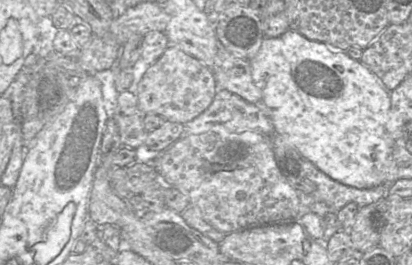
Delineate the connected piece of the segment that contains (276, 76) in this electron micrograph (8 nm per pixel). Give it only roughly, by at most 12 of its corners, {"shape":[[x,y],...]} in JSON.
{"shape":[[288,29],[249,60],[275,134],[330,178],[394,183],[390,91]]}

